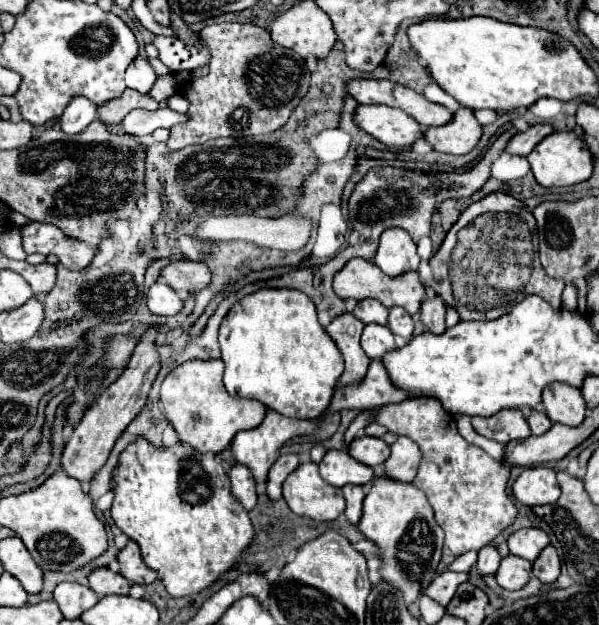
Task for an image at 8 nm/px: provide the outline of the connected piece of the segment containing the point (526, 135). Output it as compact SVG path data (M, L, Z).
M535 124L525 132L517 132L513 136L513 140L509 140L509 144L505 146L507 154L517 154L517 156L527 156L537 142L541 142L545 136L549 136L553 132L551 126L547 124Z

